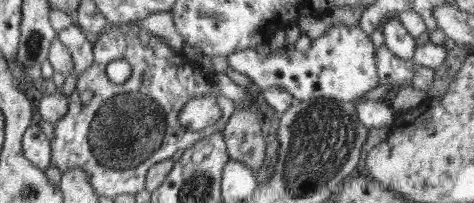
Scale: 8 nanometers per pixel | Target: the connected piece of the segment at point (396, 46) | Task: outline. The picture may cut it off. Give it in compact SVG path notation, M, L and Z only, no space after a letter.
M389 17L381 25L385 46L399 58L409 60L414 56L417 44L415 38L411 36L403 22L398 17Z

